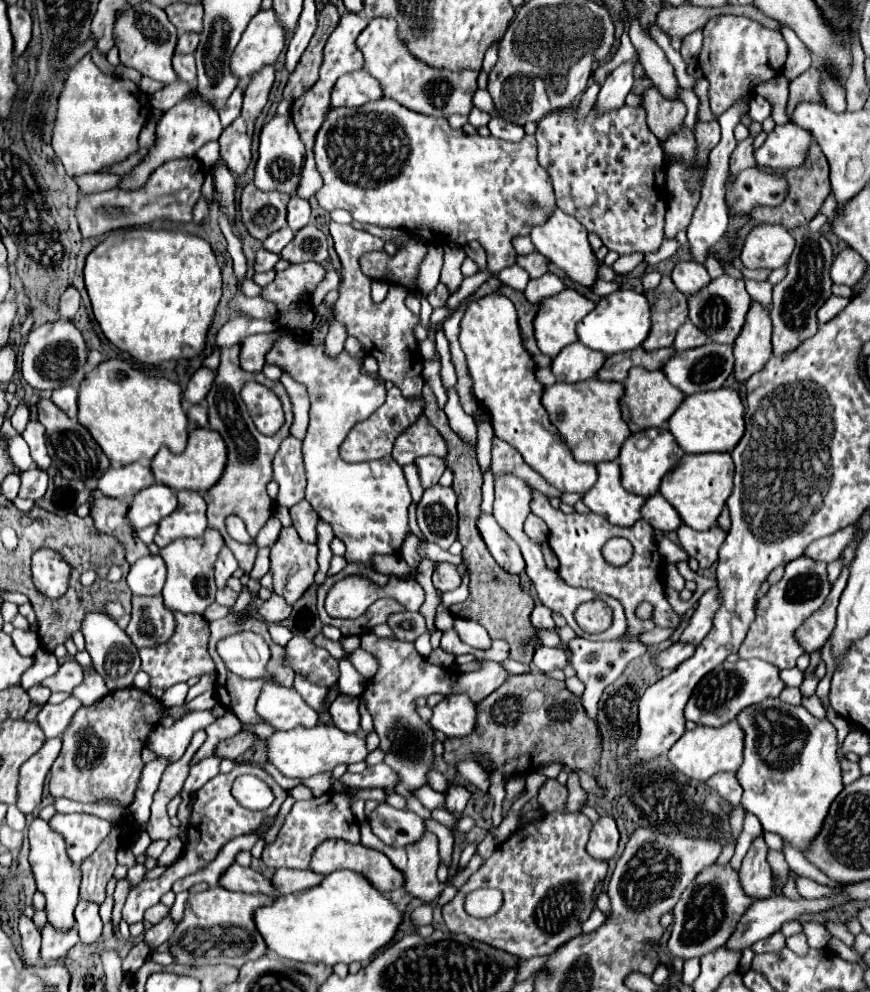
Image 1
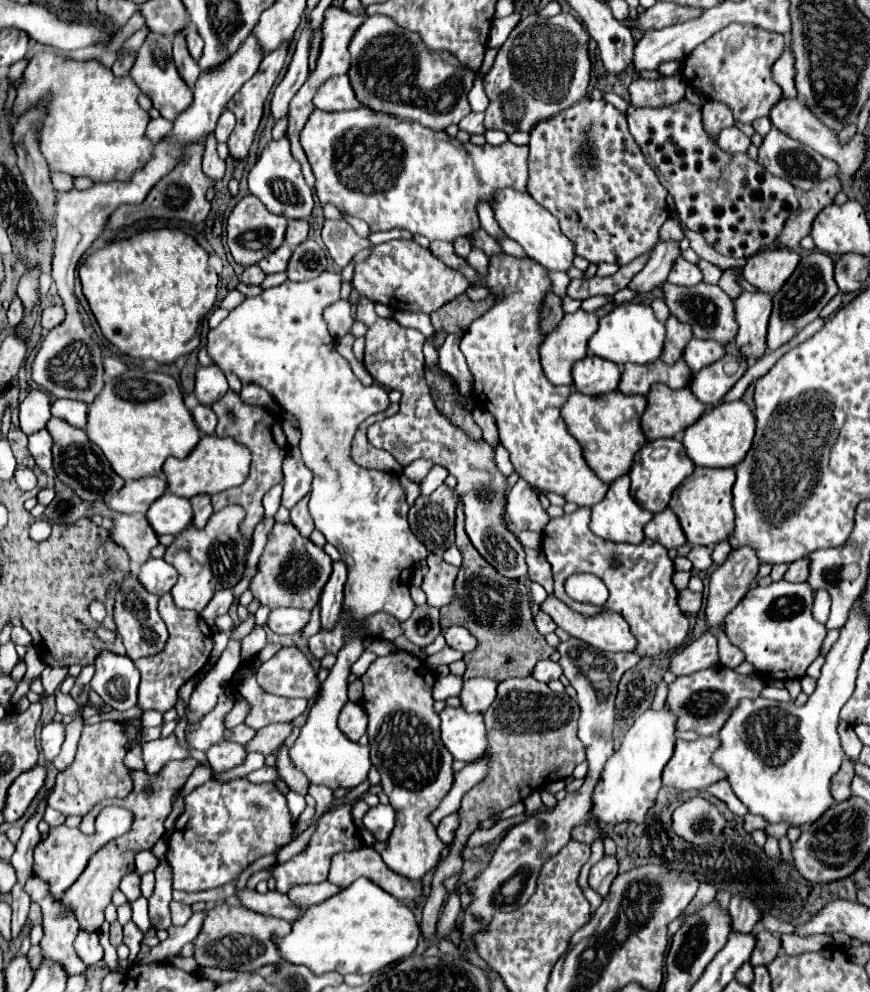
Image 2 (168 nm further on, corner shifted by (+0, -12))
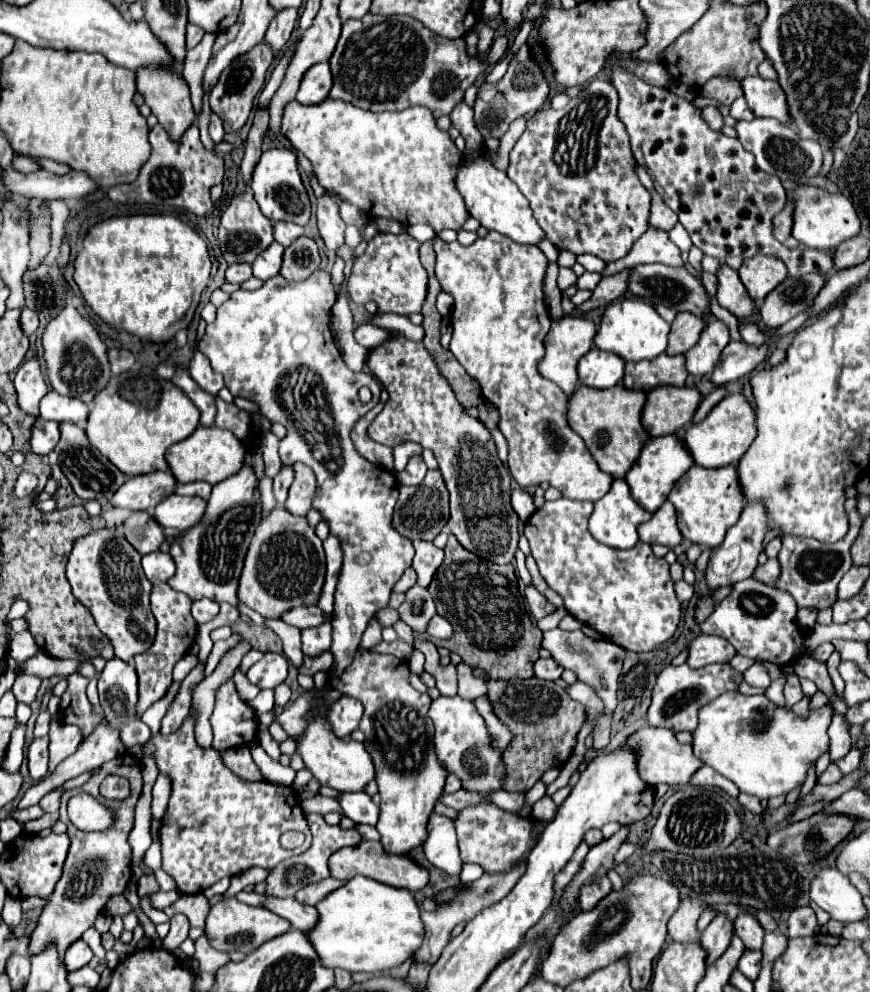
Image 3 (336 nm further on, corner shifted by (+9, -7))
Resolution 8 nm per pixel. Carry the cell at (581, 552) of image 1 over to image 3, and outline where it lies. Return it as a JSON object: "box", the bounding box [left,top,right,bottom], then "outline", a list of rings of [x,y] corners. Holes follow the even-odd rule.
{"box":[525,497,681,653],"outline":[[[565,497],[557,501],[547,501],[525,523],[525,537],[531,545],[531,555],[537,561],[537,567],[547,585],[563,597],[567,611],[575,619],[579,619],[583,625],[597,629],[603,637],[611,639],[625,651],[635,653],[653,651],[675,635],[681,621],[681,605],[673,591],[669,563],[665,559],[655,557],[651,545],[643,541],[625,551],[595,541],[587,529],[587,519],[591,511],[593,511],[591,501],[571,501]]]}

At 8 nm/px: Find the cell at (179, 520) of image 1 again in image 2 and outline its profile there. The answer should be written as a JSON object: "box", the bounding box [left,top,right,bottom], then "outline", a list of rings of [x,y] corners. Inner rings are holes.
{"box":[190,494,212,528],"outline":[[[196,494],[190,498],[192,502],[192,508],[194,508],[194,520],[192,520],[192,526],[196,528],[202,528],[210,514],[212,514],[212,502],[210,502],[210,496],[208,494]]]}

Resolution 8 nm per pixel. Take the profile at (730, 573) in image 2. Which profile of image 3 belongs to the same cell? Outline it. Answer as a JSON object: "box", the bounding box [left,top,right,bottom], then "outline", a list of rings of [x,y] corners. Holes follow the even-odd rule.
{"box":[705,503,767,591],"outline":[[[759,503],[745,505],[739,521],[727,531],[725,541],[711,551],[711,559],[705,569],[705,583],[707,583],[709,591],[721,589],[721,587],[731,587],[737,581],[749,579],[753,575],[753,571],[757,567],[757,557],[763,549],[765,533],[767,533],[767,517],[765,517],[763,507],[759,507]]]}

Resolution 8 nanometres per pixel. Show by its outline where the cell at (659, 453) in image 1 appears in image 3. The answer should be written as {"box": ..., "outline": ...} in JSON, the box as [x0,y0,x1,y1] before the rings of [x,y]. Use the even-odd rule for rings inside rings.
{"box":[625,435,693,513],"outline":[[[677,435],[651,437],[651,439],[645,443],[639,459],[633,463],[633,467],[631,467],[631,469],[627,471],[627,475],[625,475],[625,481],[627,481],[629,489],[631,489],[631,497],[633,497],[643,509],[647,509],[647,511],[651,511],[651,513],[657,511],[657,509],[665,503],[665,499],[667,499],[671,487],[675,485],[675,481],[677,481],[691,465],[693,465],[693,459],[691,459],[691,455],[689,455],[689,451],[687,451],[687,447],[685,447],[685,443],[683,443],[681,437],[677,437]]]}

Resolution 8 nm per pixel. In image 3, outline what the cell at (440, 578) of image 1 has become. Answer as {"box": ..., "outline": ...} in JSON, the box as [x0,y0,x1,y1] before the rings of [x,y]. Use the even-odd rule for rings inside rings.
{"box":[413,541,443,587],"outline":[[[415,541],[415,559],[413,559],[413,569],[417,571],[417,585],[429,587],[437,567],[443,563],[443,551],[437,549],[433,543],[427,541]]]}

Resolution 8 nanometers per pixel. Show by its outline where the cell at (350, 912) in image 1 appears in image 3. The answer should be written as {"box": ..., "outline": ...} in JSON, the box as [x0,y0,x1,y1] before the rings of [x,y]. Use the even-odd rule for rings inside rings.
{"box":[307,875,423,971],"outline":[[[355,875],[343,887],[335,889],[315,905],[319,921],[307,937],[319,955],[323,967],[355,971],[385,971],[401,965],[413,951],[421,947],[423,923],[419,907],[411,893]]]}

